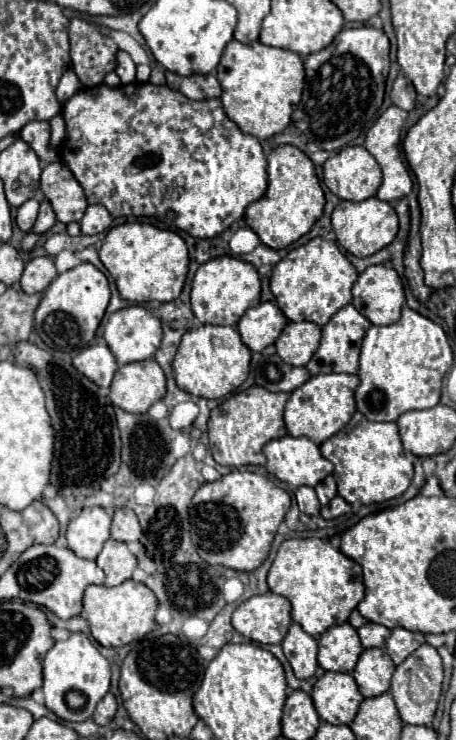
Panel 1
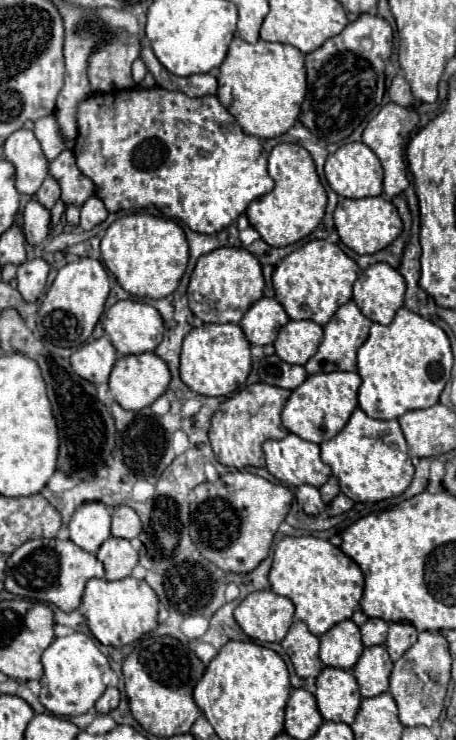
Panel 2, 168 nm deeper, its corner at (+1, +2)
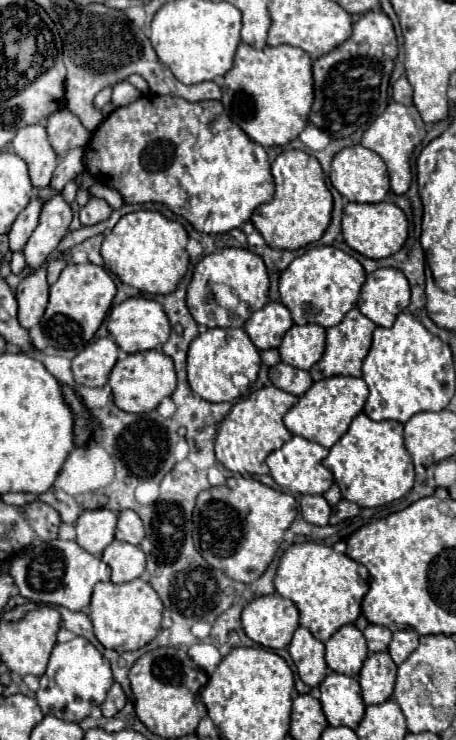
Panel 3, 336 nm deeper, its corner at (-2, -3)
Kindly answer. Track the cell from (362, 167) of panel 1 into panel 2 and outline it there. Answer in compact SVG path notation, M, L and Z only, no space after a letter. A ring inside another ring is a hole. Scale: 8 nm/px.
M347 143L329 155L325 177L337 195L349 199L373 197L383 191L381 163L365 143Z

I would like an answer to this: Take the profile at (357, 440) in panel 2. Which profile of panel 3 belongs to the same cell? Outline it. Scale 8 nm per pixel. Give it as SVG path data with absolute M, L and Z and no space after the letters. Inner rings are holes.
M364 412L352 420L348 432L330 448L330 454L322 462L334 474L342 498L362 508L376 508L410 492L414 486L414 464L404 446L402 432L404 424L392 420L376 422L370 420Z

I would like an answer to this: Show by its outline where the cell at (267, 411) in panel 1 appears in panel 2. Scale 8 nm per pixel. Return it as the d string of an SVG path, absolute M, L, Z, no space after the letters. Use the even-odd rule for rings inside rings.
M253 383L237 391L233 397L225 399L215 411L209 429L209 441L219 463L235 469L265 467L265 455L261 445L267 439L283 439L289 435L289 431L281 423L281 409L289 395L291 391L287 389L267 383Z

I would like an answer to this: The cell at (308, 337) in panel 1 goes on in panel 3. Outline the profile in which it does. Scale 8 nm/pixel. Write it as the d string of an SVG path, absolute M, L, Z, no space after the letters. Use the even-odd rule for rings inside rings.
M294 324L288 330L288 334L284 334L278 352L284 364L300 370L310 370L322 358L324 346L326 346L326 330L322 326Z

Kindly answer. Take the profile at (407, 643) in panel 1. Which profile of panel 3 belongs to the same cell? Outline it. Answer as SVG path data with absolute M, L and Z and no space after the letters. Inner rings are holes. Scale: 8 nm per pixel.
M398 630L392 636L392 642L388 646L388 652L396 664L402 664L416 648L418 648L420 636L414 630Z

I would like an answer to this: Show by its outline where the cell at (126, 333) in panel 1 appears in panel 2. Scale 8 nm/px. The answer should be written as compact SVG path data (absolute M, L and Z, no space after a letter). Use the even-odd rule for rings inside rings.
M117 301L101 319L105 335L109 337L109 341L113 343L113 347L121 353L121 355L137 355L137 353L145 353L145 351L155 351L157 345L161 343L163 337L163 319L159 315L159 311L147 303L141 301Z

